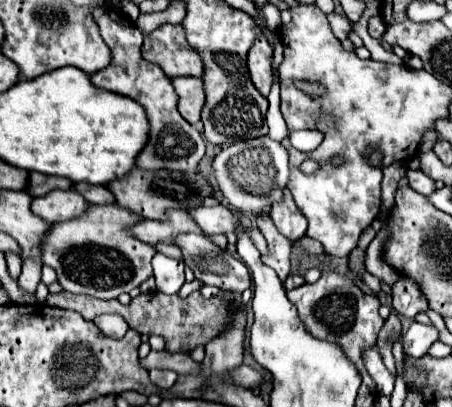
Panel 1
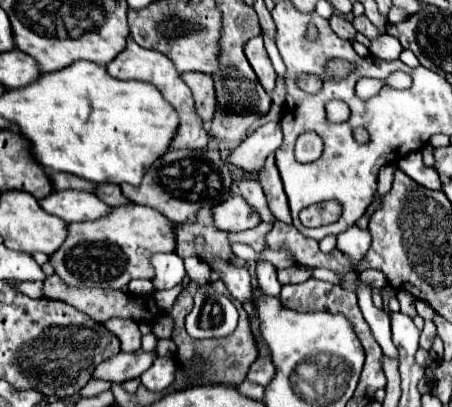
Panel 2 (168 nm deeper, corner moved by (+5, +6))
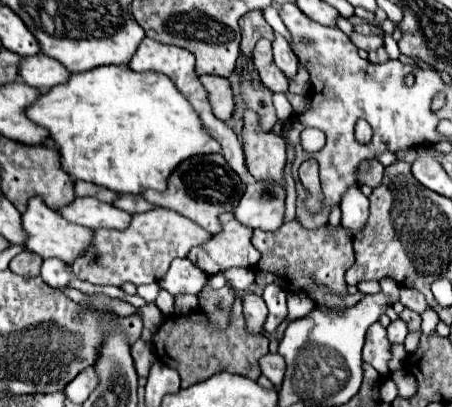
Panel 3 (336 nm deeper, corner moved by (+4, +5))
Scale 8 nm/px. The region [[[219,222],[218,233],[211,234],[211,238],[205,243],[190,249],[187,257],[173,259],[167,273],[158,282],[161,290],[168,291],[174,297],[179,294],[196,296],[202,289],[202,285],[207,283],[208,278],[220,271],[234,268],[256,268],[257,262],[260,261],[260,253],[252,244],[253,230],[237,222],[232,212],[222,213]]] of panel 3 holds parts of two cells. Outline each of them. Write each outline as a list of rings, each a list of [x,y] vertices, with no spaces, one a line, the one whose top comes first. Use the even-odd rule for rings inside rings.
[[[232,212],[222,213],[219,217],[219,222],[219,232],[211,234],[211,238],[205,243],[190,249],[187,257],[194,265],[200,267],[200,270],[205,272],[208,277],[220,271],[224,272],[234,268],[255,269],[257,262],[260,261],[260,253],[252,244],[253,230],[237,222]]]
[[[188,258],[173,259],[167,273],[159,280],[161,290],[172,296],[179,294],[197,295],[202,285],[207,283],[208,275]]]

